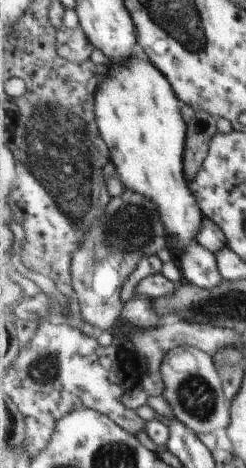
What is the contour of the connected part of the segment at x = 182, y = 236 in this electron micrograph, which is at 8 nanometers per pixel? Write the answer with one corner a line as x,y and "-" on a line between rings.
144,55
131,60
119,60
109,64
111,72
103,80
97,92
96,114
101,134
105,142
112,149
112,162
117,164
117,170
127,184
127,189
135,190
149,198
161,212
163,228
167,234
168,249
177,254
187,250
192,244
197,243
197,236
204,227
205,216
202,212
200,201
190,188
190,181
185,175
185,152
188,143
188,122
183,120
181,108
184,103
177,96
172,83
155,64

